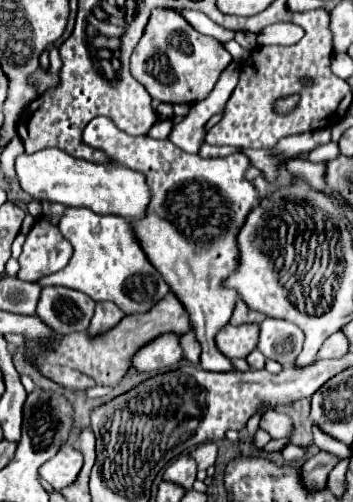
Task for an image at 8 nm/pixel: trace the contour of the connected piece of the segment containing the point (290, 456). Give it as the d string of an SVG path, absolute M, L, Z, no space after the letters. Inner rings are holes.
M286 445L284 451L282 451L282 457L284 457L286 463L294 463L294 461L304 457L304 449L298 447L298 445Z

